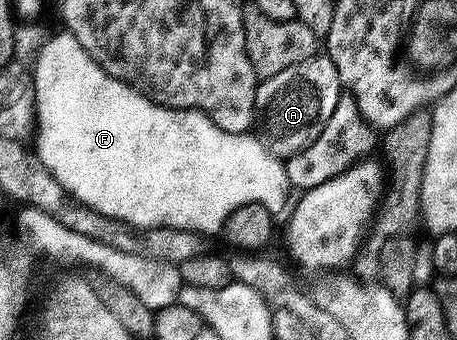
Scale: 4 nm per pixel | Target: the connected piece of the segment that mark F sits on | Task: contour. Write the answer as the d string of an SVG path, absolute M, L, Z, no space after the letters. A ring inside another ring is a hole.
M67 39L65 43L62 53L58 56L58 65L47 74L46 81L41 81L40 95L42 97L42 116L46 120L48 156L50 152L48 167L51 174L67 193L75 192L82 204L92 206L109 217L119 216L125 220L131 220L133 224L139 226L205 224L213 221L228 202L243 198L260 202L268 210L274 210L274 207L281 202L283 169L279 168L277 164L273 164L267 156L262 156L254 148L251 137L247 133L245 136L245 131L242 128L225 128L216 122L212 122L212 118L208 118L202 112L197 112L191 108L165 108L160 106L156 102L144 98L136 90L116 82L116 78L112 78L108 74L108 70L104 70L101 64L75 40Z

